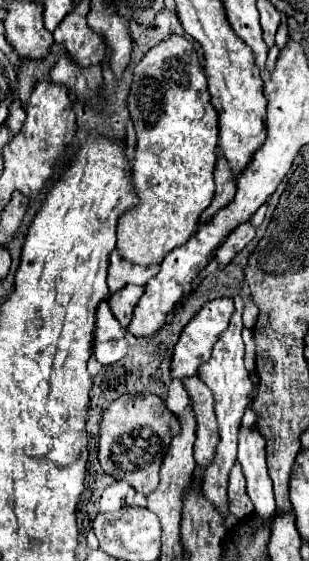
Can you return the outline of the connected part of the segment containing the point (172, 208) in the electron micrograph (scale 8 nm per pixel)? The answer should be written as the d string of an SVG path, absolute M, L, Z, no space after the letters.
M170 36L146 52L134 70L134 84L128 96L128 110L138 136L134 158L134 186L140 194L140 206L130 210L118 222L118 254L134 266L160 264L164 256L196 232L200 214L214 196L214 166L218 150L218 114L210 104L206 76L198 62L194 44L182 36Z

